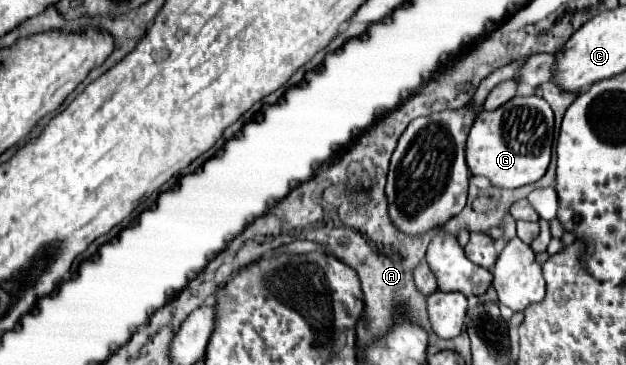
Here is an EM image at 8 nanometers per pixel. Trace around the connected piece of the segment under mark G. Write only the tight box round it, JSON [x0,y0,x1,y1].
[467,95,553,189]

